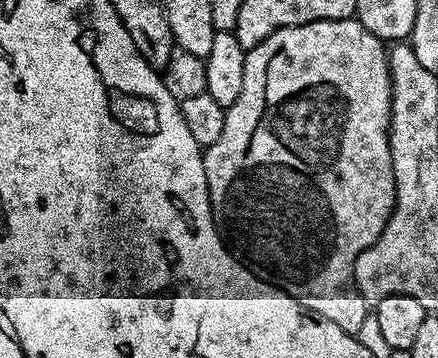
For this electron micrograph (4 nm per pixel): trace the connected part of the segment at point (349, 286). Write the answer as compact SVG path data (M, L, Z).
M356 17L328 18L277 30L246 53L243 64L243 92L239 92L239 100L235 100L235 104L226 109L223 132L219 140L215 140L215 144L206 146L203 150L213 221L234 255L240 258L242 264L255 277L286 290L312 314L331 320L331 324L339 324L343 332L354 336L359 332L359 328L363 328L363 320L367 320L371 313L370 303L366 302L361 295L361 289L357 287L355 260L375 244L375 240L389 223L389 217L393 215L393 205L397 203L397 181L389 143L389 118L392 115L393 81L389 71L389 50L386 43L367 32L367 28L363 28L363 24L357 21Z

